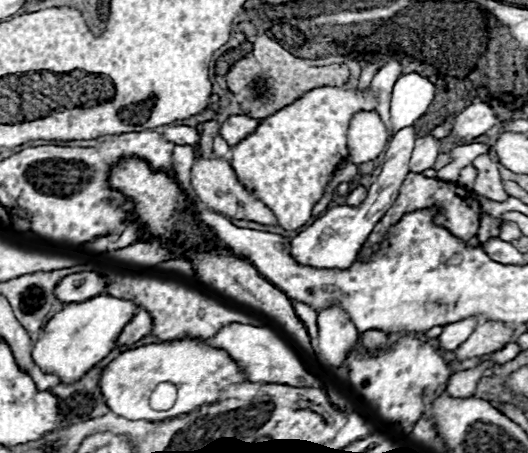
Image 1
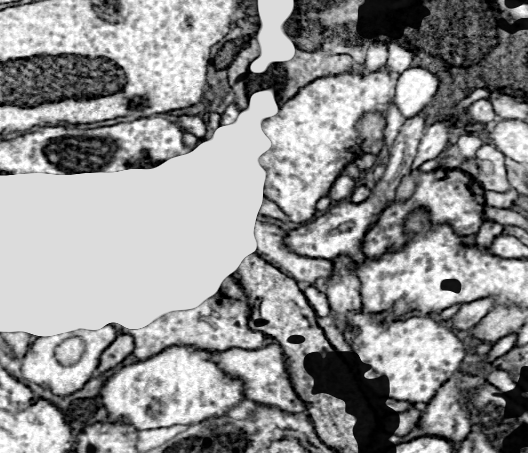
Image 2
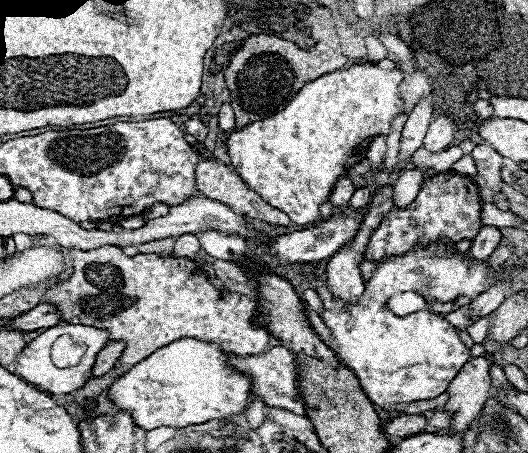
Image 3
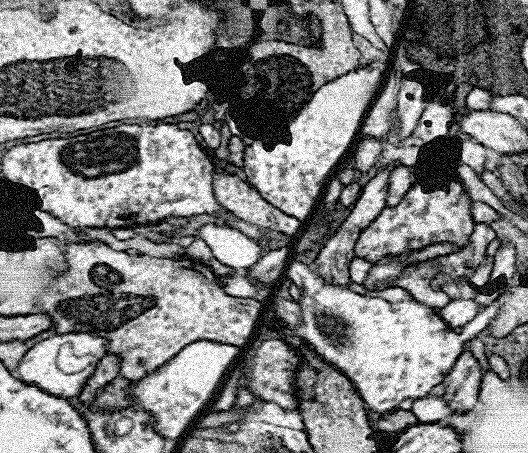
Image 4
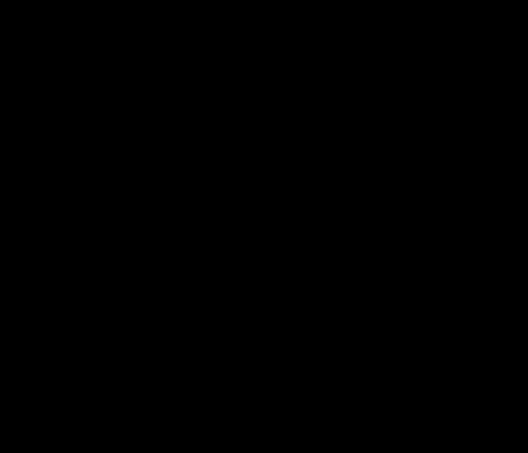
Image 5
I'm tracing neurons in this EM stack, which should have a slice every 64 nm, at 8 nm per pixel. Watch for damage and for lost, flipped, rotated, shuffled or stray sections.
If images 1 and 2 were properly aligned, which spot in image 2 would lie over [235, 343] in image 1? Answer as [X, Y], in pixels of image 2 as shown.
[225, 362]

